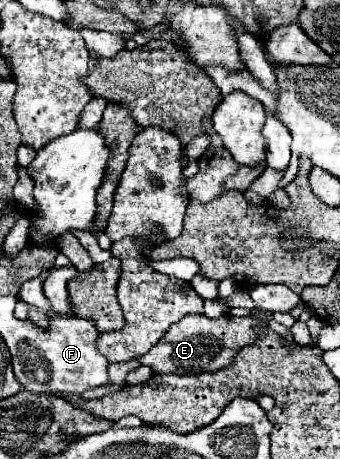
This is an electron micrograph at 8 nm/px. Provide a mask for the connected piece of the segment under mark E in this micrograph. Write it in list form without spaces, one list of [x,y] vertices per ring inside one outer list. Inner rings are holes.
[[[188,314],[180,322],[172,324],[160,342],[150,348],[146,356],[140,358],[142,364],[152,366],[156,374],[200,374],[216,372],[230,366],[236,358],[236,352],[244,346],[250,346],[258,340],[256,326],[260,324],[258,316],[238,318],[238,316],[220,316],[216,320],[204,314]]]

